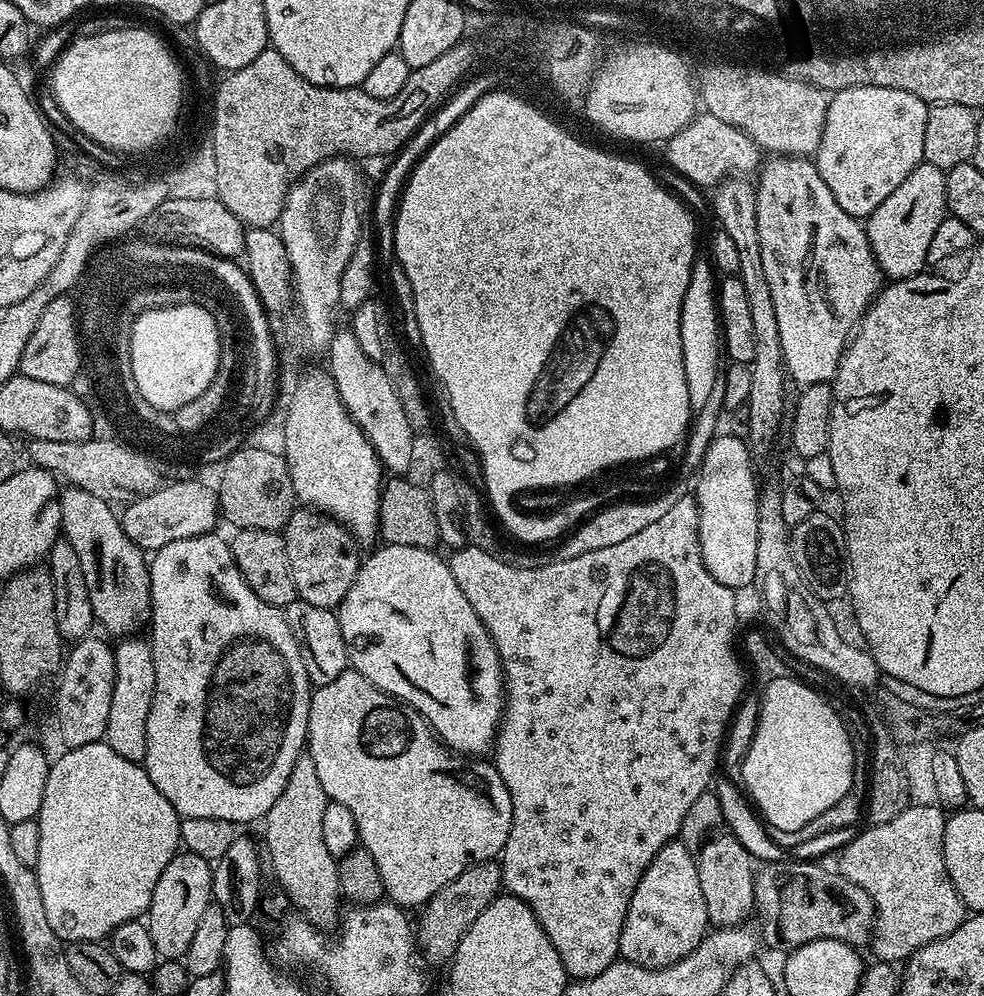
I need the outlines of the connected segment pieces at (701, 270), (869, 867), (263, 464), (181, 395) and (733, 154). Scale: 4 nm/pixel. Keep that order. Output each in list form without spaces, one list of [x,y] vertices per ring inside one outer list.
[[[697,257],[692,264],[691,276],[685,281],[686,295],[682,300],[682,317],[679,319],[683,350],[683,369],[686,373],[687,393],[693,413],[702,410],[707,403],[715,379],[720,374],[722,363],[722,333],[719,327],[719,307],[716,293],[718,282],[714,278],[711,261]]]
[[[912,804],[906,810],[902,810],[902,814],[898,814],[898,818],[885,824],[874,824],[865,827],[865,832],[860,832],[848,845],[844,848],[844,853],[840,856],[840,865],[838,871],[841,876],[845,876],[850,882],[854,882],[858,886],[862,886],[862,890],[866,890],[866,894],[870,894],[870,898],[876,904],[876,927],[874,929],[874,939],[871,941],[870,948],[876,951],[875,959],[880,962],[899,962],[907,961],[913,952],[917,952],[922,946],[926,946],[930,942],[934,942],[938,938],[942,938],[946,934],[950,934],[954,930],[958,930],[958,926],[966,919],[966,909],[962,898],[958,896],[958,890],[954,888],[954,882],[950,880],[950,874],[946,872],[946,858],[942,850],[942,842],[944,841],[944,821],[946,812],[943,807],[932,805]]]
[[[241,446],[223,461],[222,468],[224,473],[218,483],[220,510],[223,519],[233,524],[233,529],[280,532],[286,527],[298,507],[298,501],[288,463],[279,451]]]
[[[199,302],[171,308],[153,306],[143,311],[134,322],[128,341],[134,382],[142,398],[146,398],[148,408],[160,414],[174,414],[186,402],[194,402],[202,390],[209,388],[219,370],[218,326],[211,311]]]
[[[698,114],[685,128],[678,130],[678,134],[674,134],[666,141],[666,148],[668,148],[668,160],[672,163],[674,171],[681,172],[690,183],[709,190],[715,189],[721,181],[737,174],[746,174],[742,172],[755,173],[762,164],[762,149],[747,134],[722,122],[722,118],[714,118],[707,114]]]

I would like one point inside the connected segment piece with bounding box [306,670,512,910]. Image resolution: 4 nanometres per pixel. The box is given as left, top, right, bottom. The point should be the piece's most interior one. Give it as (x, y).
(424, 814)

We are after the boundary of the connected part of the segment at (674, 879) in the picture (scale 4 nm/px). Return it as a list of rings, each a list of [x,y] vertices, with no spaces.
[[[679,839],[671,840],[654,854],[654,862],[646,866],[630,898],[622,926],[620,956],[638,966],[665,968],[695,950],[709,928],[693,849]]]

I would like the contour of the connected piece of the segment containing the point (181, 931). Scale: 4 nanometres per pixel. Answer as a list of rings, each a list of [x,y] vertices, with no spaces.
[[[187,850],[181,851],[168,863],[166,870],[162,870],[162,878],[158,878],[158,886],[154,886],[146,913],[150,938],[154,941],[154,950],[160,960],[180,960],[186,950],[190,950],[194,930],[206,906],[213,903],[212,870],[213,865],[209,861]]]

